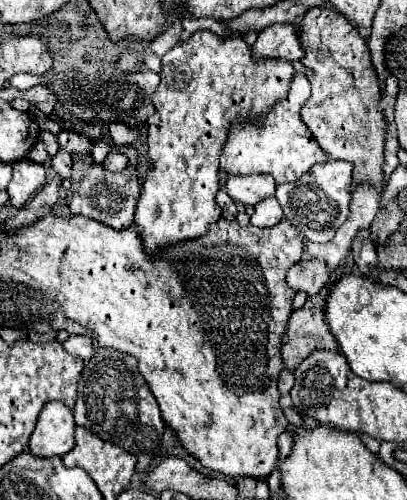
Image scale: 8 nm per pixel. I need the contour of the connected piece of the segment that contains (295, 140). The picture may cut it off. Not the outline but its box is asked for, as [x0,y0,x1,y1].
[221,74,329,184]

